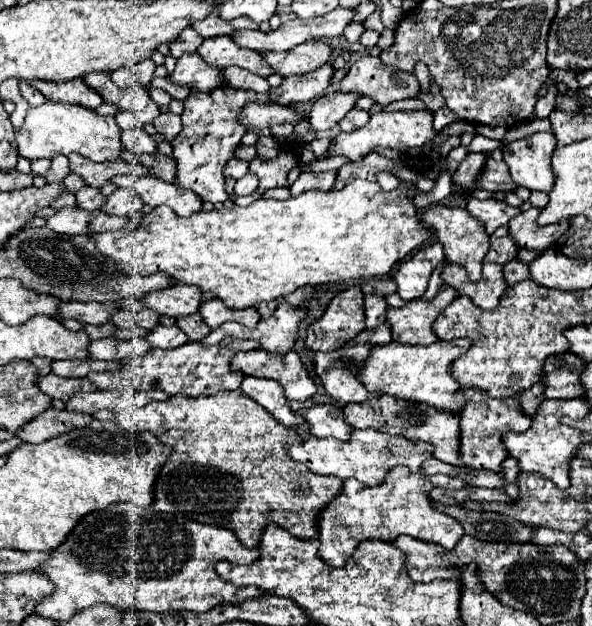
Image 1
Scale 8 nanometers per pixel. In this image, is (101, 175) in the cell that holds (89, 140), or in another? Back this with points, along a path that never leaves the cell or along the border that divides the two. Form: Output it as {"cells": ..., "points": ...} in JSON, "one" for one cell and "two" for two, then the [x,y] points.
{"cells":"two","points":[[68,156],[72,153],[79,153],[81,156],[87,157],[88,159],[95,161],[96,163],[107,163],[117,161],[118,159],[122,158]]}

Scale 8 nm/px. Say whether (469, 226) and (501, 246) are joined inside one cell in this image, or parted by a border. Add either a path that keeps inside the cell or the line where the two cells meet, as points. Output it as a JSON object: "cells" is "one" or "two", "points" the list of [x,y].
{"cells":"two","points":[[483,262],[484,257],[488,254],[488,251],[491,247],[490,236]]}

